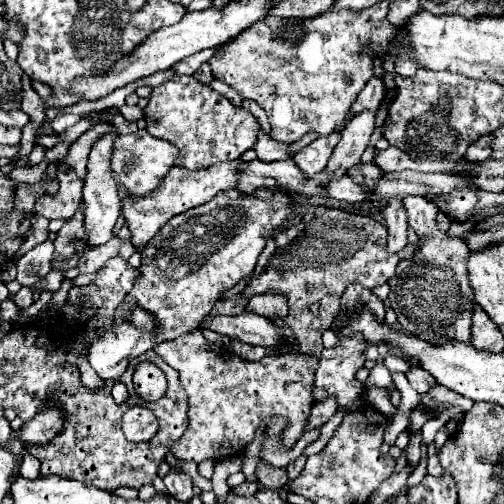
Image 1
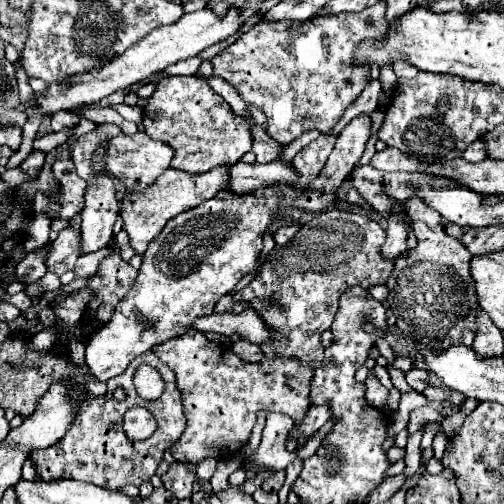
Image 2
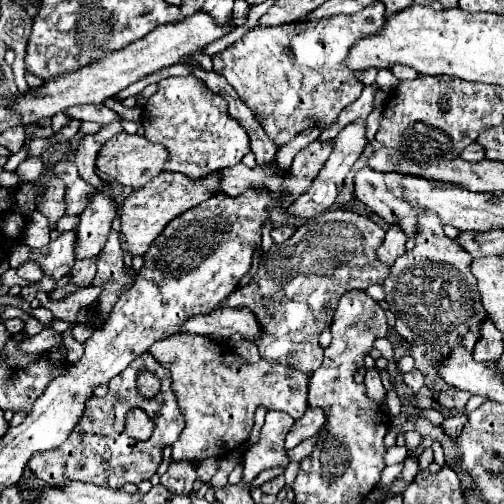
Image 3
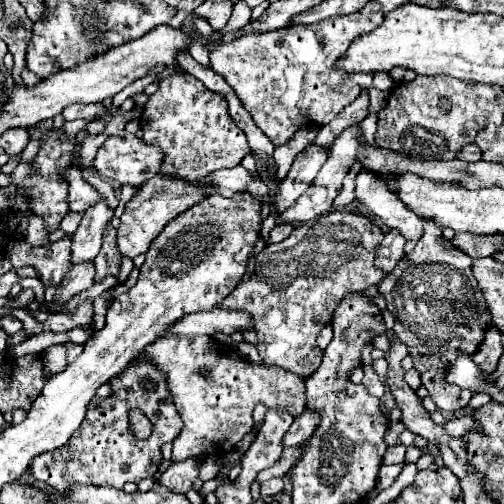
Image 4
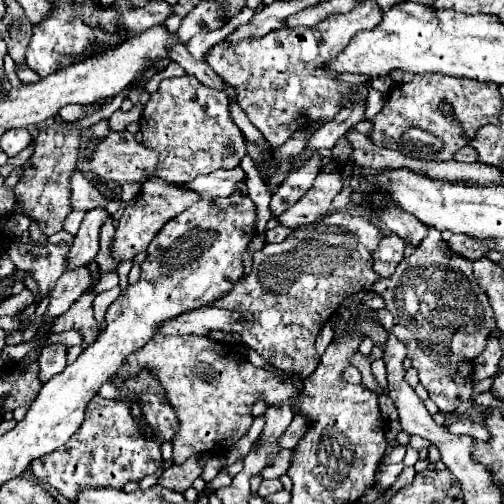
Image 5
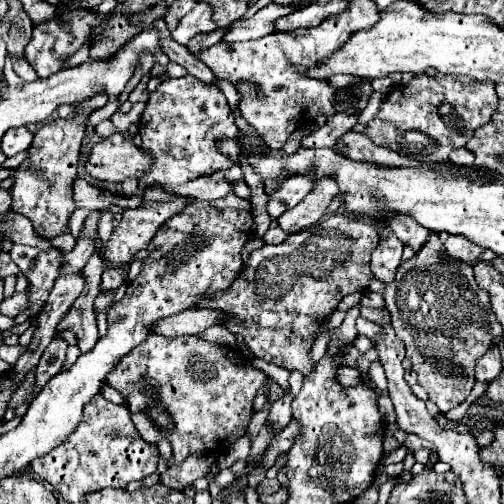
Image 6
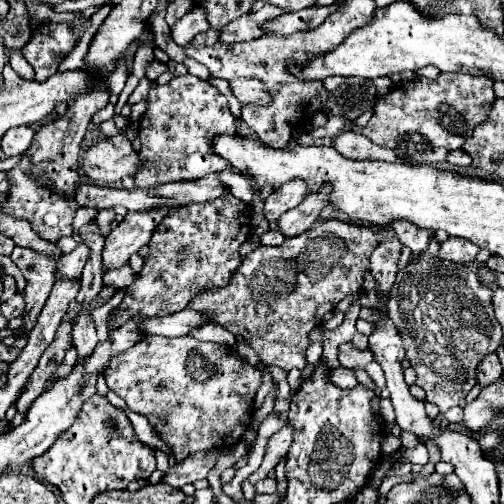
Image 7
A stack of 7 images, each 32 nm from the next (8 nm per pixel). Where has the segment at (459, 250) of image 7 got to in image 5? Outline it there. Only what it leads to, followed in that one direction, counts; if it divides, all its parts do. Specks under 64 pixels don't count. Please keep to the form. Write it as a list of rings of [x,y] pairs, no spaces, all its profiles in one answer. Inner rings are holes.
[[[454,234],[448,240],[448,246],[454,252],[458,252],[458,254],[470,258],[470,260],[478,260],[492,250],[492,248],[488,248],[488,244],[484,244],[484,240],[472,240],[470,236],[464,236],[464,234]]]

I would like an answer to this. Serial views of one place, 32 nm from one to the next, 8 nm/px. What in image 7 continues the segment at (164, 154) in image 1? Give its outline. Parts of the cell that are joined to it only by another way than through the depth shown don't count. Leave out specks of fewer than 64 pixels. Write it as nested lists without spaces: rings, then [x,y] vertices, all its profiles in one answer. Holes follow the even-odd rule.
[[[118,132],[86,150],[82,168],[96,184],[116,184],[124,176],[136,176],[142,160],[126,134]]]

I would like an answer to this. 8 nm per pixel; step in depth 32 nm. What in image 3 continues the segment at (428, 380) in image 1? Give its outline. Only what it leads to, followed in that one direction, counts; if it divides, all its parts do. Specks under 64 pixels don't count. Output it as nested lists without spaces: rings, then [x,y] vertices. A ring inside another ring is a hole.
[[[416,368],[410,370],[408,374],[404,374],[404,382],[414,390],[414,392],[420,392],[426,384],[424,384],[424,374],[420,374]]]

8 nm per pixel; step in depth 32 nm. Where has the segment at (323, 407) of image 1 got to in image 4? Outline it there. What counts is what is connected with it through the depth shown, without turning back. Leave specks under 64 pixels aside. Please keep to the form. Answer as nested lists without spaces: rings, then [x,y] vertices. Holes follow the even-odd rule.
[[[304,412],[304,416],[296,418],[290,426],[290,430],[284,436],[284,446],[298,446],[304,440],[308,440],[308,436],[312,436],[312,432],[316,430],[316,424],[320,424],[320,416],[316,416],[316,412]]]

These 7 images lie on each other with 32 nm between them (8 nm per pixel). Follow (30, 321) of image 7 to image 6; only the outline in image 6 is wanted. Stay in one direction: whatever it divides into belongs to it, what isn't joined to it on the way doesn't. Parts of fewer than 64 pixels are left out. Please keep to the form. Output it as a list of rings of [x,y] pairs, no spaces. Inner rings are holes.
[[[24,244],[12,246],[10,258],[16,262],[16,266],[22,270],[22,274],[32,284],[32,288],[30,288],[32,314],[38,314],[38,310],[46,302],[56,278],[62,274],[60,272],[62,256],[64,256],[64,252],[54,246],[48,250],[30,248]]]

